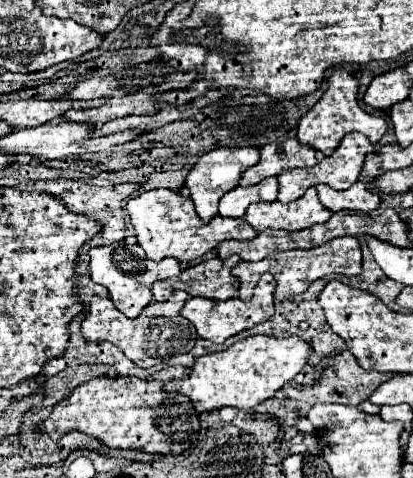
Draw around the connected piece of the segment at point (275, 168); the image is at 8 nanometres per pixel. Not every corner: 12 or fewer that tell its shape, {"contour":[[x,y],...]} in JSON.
{"contour":[[297,138],[261,148],[241,186],[319,162],[317,150]]}

